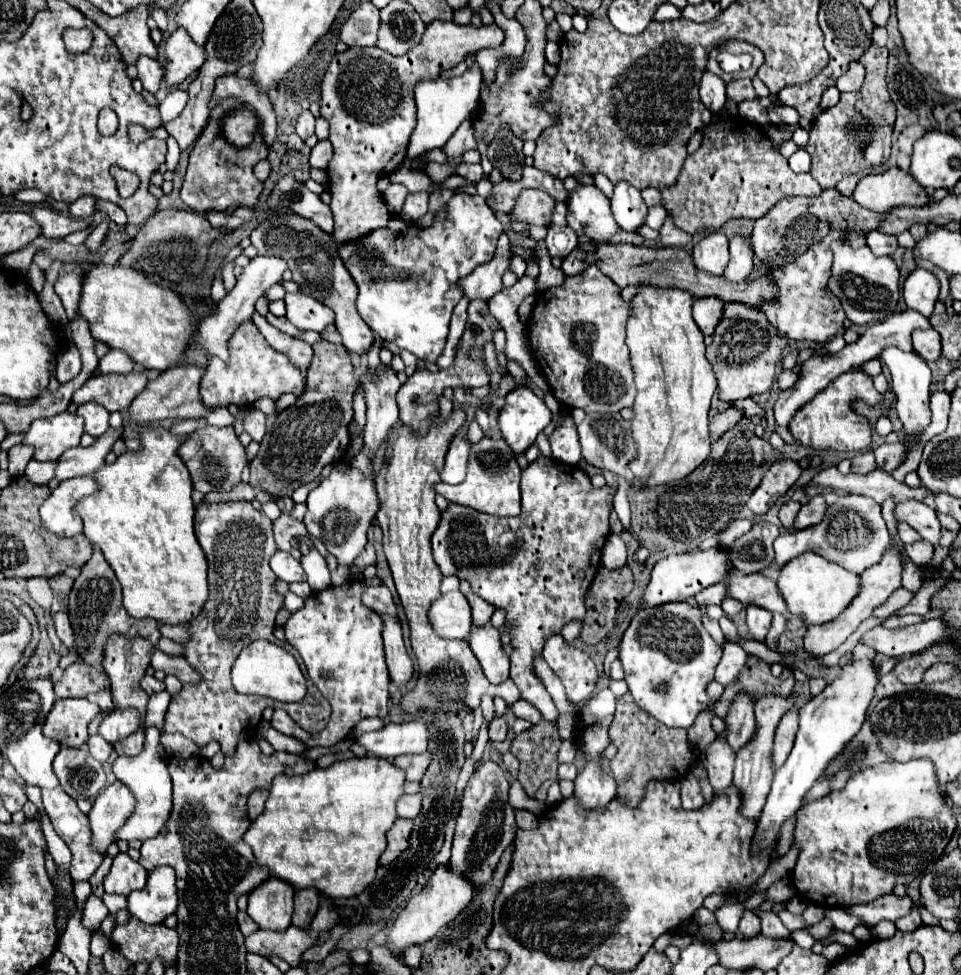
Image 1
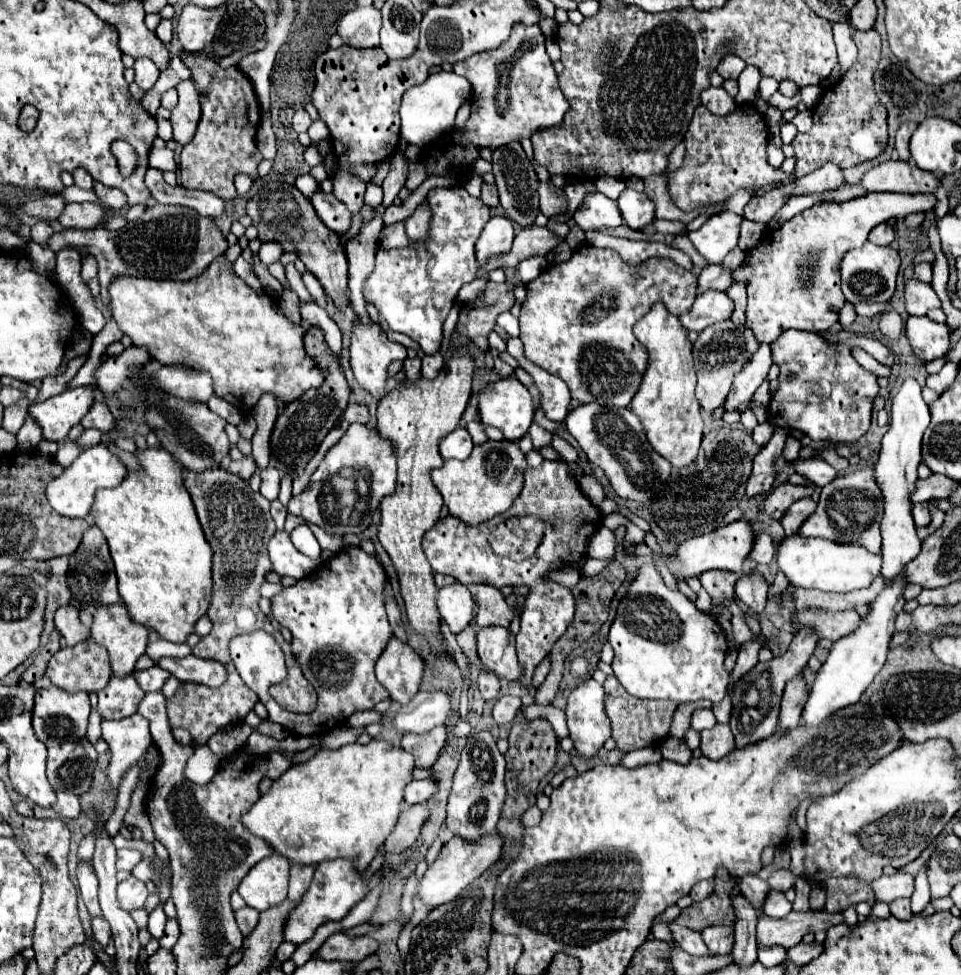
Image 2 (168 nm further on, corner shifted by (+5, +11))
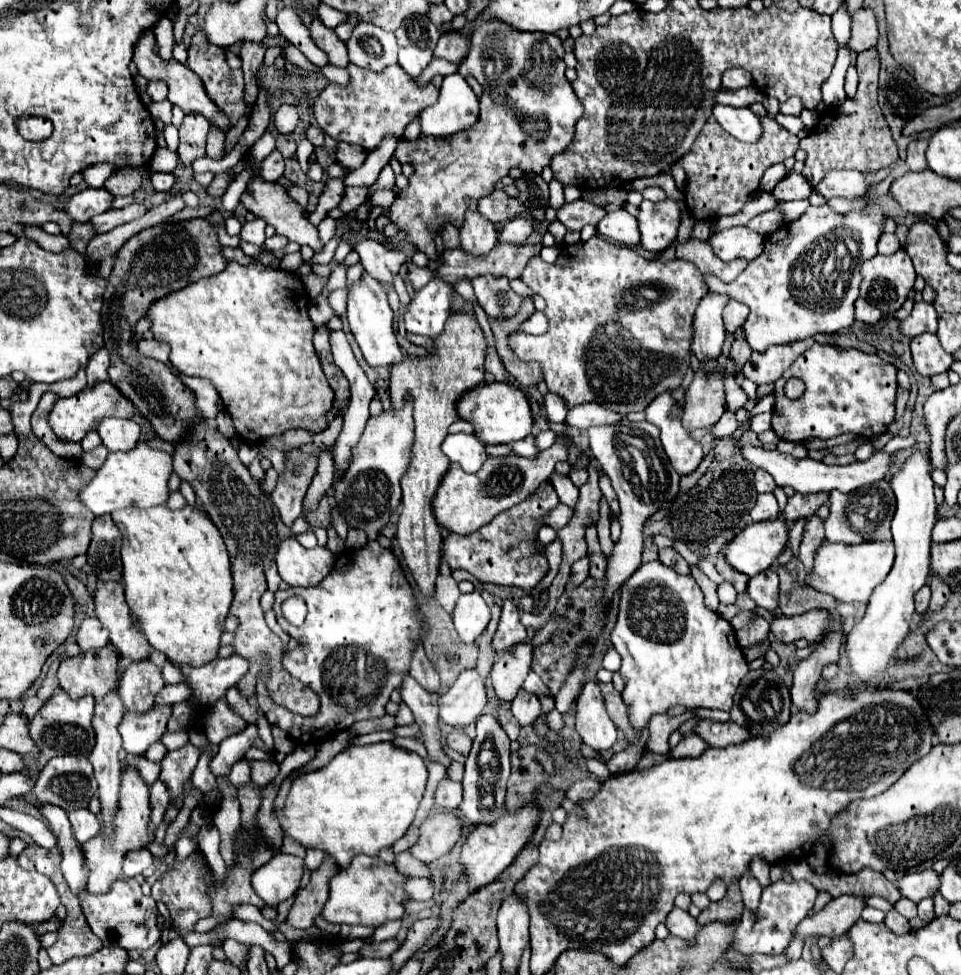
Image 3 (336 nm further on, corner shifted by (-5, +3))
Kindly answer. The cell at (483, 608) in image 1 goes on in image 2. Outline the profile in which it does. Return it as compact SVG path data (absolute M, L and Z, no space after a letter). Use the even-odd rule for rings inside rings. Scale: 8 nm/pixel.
M477 585L477 625L479 627L509 627L513 611L501 591L493 585Z

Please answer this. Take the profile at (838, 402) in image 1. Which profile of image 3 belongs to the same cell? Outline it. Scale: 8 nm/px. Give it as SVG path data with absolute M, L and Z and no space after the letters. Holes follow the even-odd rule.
M813 343L807 351L803 351L793 363L791 369L787 369L783 373L783 377L779 377L779 381L775 381L775 395L777 395L777 403L773 409L773 421L771 427L773 431L779 435L779 439L785 441L807 441L811 437L817 439L831 439L843 433L853 433L853 435L861 435L861 437L875 437L883 433L883 427L887 431L889 423L893 423L895 419L895 391L897 391L897 367L893 363L883 361L877 353L865 353L859 349L839 349L835 345L825 345L825 343ZM791 377L799 377L805 381L805 393L791 401L785 397L785 381ZM849 379L849 395L841 395L845 391L845 381Z

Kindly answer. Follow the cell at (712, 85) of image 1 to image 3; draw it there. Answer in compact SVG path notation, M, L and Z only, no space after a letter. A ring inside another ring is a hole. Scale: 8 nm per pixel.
M715 105L713 117L719 125L731 133L735 139L753 143L759 139L761 121L749 107L731 107L731 105Z

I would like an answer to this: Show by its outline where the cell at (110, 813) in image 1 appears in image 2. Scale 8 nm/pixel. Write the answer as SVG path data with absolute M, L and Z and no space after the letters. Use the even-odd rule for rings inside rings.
M135 713L133 717L125 717L121 721L101 721L103 739L109 743L111 749L111 763L107 769L109 783L115 787L121 781L121 775L137 763L137 759L145 753L145 749L151 745L151 733L149 733L149 721Z

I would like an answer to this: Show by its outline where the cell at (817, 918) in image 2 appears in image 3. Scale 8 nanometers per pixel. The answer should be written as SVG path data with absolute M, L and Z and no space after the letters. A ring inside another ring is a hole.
M835 897L831 899L825 909L815 913L813 917L805 917L797 929L793 931L793 939L809 939L809 937L843 937L851 925L861 919L861 911L865 907L863 897Z

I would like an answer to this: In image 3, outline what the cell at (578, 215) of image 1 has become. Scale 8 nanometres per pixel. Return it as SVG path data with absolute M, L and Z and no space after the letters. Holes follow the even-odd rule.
M613 211L607 213L599 225L597 225L599 235L609 237L617 243L623 245L637 245L639 243L639 229L637 229L637 219L629 215L627 211Z

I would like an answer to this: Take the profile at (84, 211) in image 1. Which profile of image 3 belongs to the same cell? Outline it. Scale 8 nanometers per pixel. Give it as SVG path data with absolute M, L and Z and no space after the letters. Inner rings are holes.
M91 165L89 169L85 169L83 171L83 179L85 179L85 183L89 185L89 187L93 187L93 189L97 189L97 187L103 187L103 183L105 183L105 179L111 175L111 167L109 165Z

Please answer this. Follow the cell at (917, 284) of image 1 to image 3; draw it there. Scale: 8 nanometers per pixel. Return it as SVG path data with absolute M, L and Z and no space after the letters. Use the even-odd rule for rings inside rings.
M915 303L911 315L901 323L901 331L907 337L917 337L923 331L937 331L937 311L933 303Z

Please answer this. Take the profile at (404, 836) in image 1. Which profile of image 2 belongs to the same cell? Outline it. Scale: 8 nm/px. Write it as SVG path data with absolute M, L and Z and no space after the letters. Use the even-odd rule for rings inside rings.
M425 803L411 805L409 809L405 809L397 821L395 831L385 841L385 851L401 853L401 851L413 847L413 843L417 841L417 837L421 833L421 827L427 819L429 819L429 807Z

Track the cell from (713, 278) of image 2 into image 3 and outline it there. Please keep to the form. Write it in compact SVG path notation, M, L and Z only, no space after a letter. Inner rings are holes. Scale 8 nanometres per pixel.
M709 291L701 299L695 311L693 345L691 345L691 351L697 355L697 359L721 355L721 347L725 341L725 327L721 321L721 311L727 301L729 301L727 293L713 293L713 291Z

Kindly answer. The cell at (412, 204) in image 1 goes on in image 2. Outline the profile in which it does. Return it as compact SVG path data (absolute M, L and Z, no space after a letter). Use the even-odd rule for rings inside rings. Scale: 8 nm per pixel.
M423 201L415 213L405 221L405 231L411 241L425 241L429 237L429 203Z

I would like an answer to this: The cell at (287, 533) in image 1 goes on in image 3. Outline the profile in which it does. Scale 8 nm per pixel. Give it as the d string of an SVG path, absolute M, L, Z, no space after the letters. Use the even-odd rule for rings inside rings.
M297 449L289 451L285 457L285 475L279 479L275 491L271 493L271 499L279 511L283 525L291 527L303 511L303 497L317 471L317 457L305 455Z

